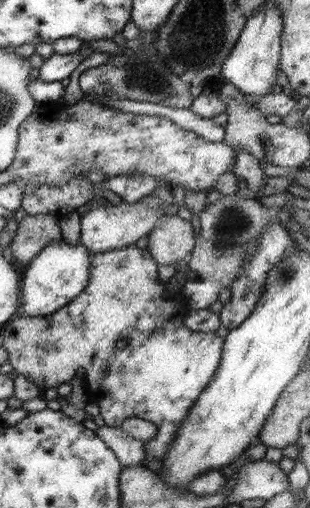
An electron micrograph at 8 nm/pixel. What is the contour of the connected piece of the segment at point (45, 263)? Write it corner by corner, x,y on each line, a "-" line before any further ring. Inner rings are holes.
62,239
61,242
45,246
21,271
21,308
17,316
35,318
53,314
57,309
67,306
87,286
93,254
80,241
78,245
71,245

